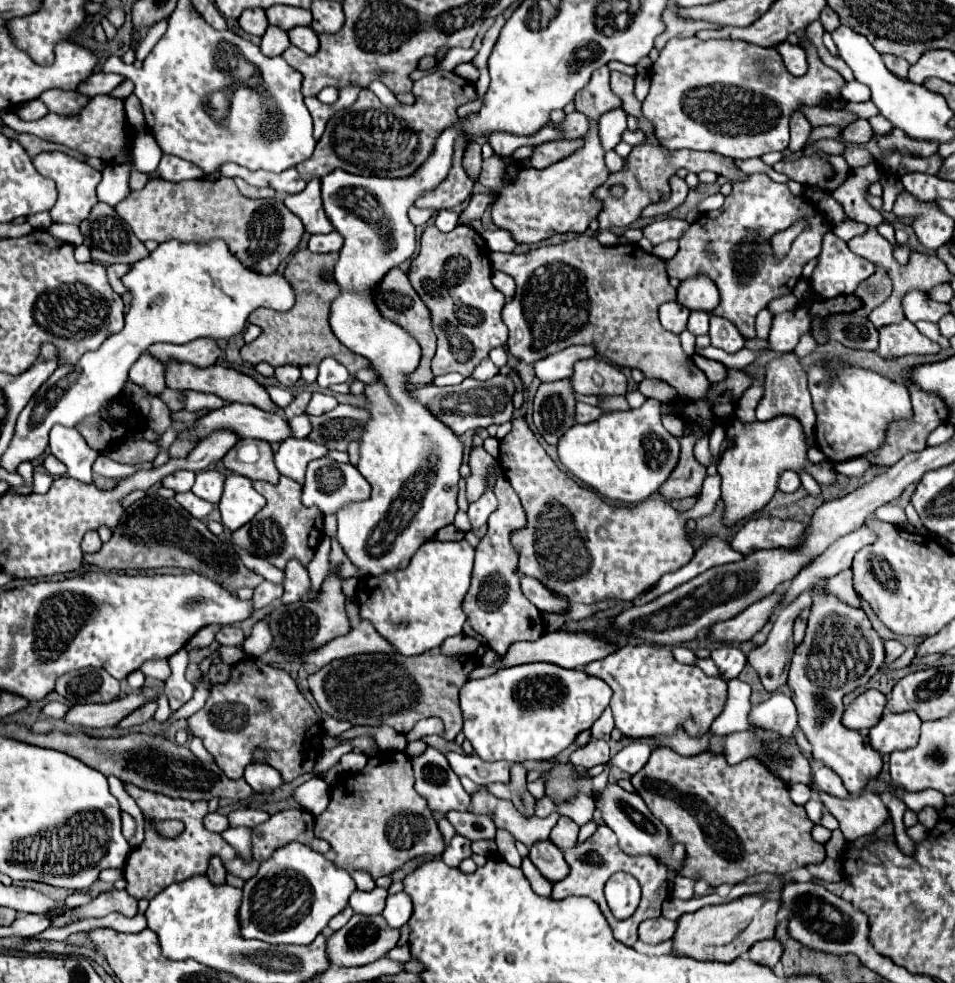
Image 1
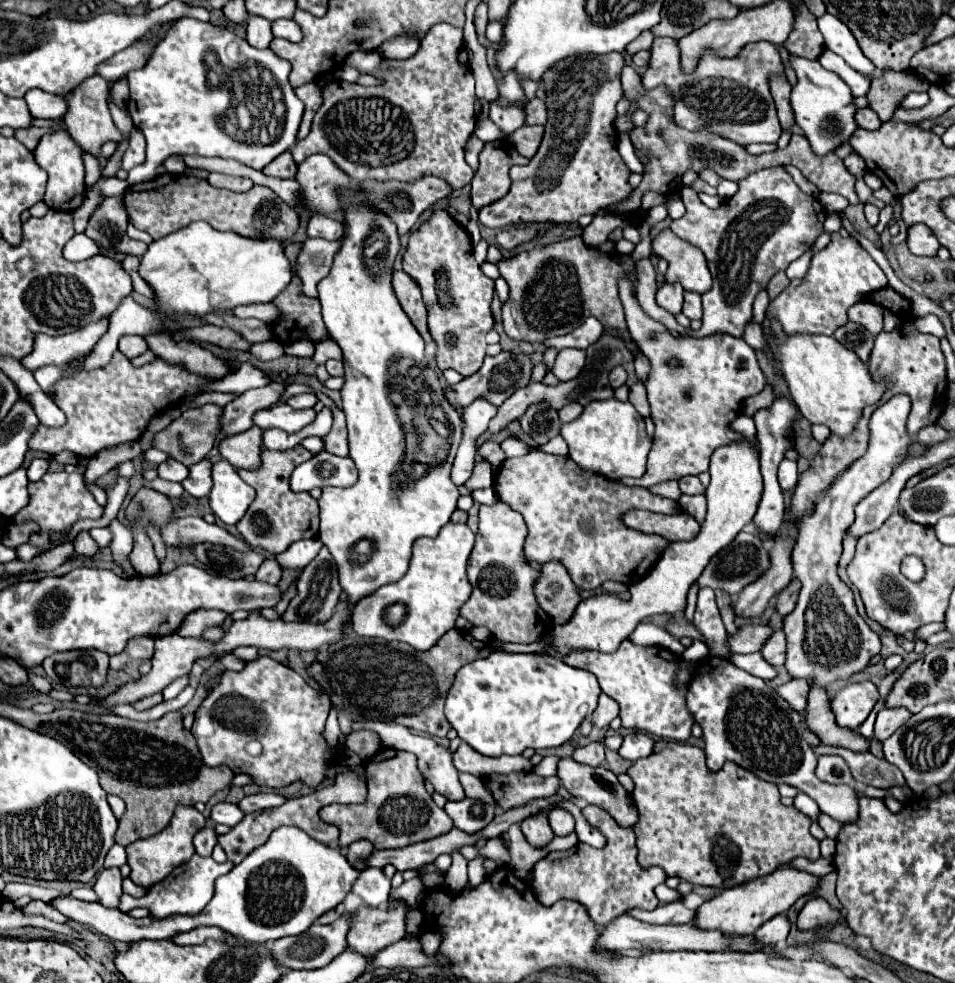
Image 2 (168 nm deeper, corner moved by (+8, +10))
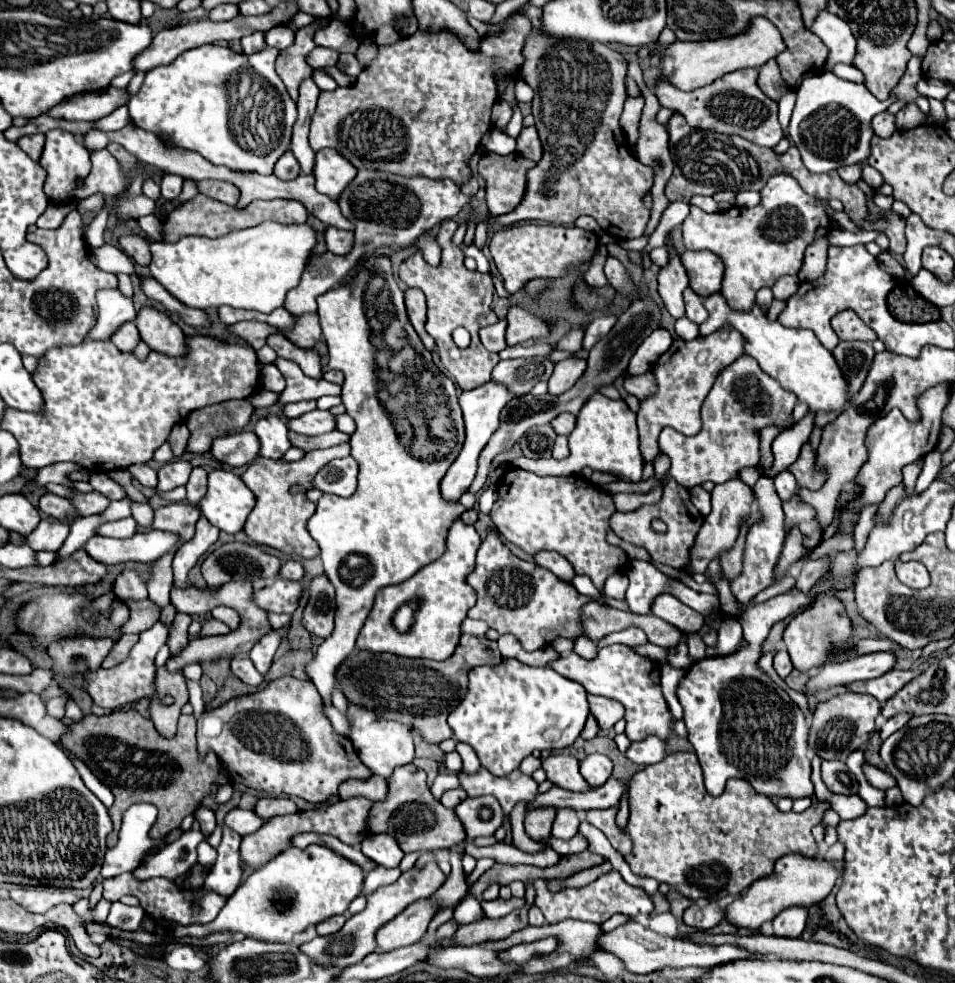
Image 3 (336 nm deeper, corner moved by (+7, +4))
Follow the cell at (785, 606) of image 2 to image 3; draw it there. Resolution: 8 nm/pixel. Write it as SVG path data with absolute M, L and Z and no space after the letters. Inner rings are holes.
M826 558L824 560L808 560L808 562L804 562L804 566L800 570L800 576L796 578L796 586L794 588L806 594L820 580L820 576L824 572L828 572L828 568L830 568L830 564L828 564Z

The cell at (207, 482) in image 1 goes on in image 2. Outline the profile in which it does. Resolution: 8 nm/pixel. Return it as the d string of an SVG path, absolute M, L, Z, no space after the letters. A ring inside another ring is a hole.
M201 460L199 464L189 466L189 476L183 480L183 488L193 498L203 498L211 490L211 462Z

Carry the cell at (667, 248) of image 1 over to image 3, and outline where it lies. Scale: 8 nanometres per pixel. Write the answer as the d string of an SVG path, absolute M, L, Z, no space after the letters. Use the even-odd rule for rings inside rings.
M706 250L702 252L684 252L680 256L682 266L688 272L690 278L690 288L706 298L712 296L720 290L720 282L722 282L722 260L716 254L710 254Z

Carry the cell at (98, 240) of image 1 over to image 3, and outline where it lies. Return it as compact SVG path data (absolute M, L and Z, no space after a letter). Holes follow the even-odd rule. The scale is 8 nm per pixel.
M122 236L118 238L120 248L140 266L148 266L150 264L150 246L138 238L138 236Z

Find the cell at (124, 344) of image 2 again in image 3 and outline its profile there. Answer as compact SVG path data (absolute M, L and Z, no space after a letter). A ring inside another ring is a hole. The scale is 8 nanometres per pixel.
M126 322L126 326L120 326L120 330L114 334L112 342L120 352L134 352L134 348L140 342L140 334L138 334L136 324L134 322Z

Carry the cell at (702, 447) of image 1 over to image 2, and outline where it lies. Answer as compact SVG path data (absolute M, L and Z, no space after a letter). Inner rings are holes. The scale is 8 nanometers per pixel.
M619 256L621 266L625 276L619 278L619 298L625 308L625 320L629 326L629 332L633 340L637 342L639 350L651 360L651 374L649 380L645 382L647 396L649 396L649 406L651 406L651 420L655 424L655 436L653 436L653 448L649 452L647 460L647 472L643 478L633 480L633 478L621 478L619 482L625 486L641 486L641 488L651 488L659 482L667 480L679 480L683 476L697 476L709 468L711 454L725 444L731 442L741 442L743 436L735 430L731 430L731 422L739 416L739 406L745 398L759 394L765 386L765 374L761 372L755 350L743 340L743 338L733 338L727 334L721 336L707 336L707 338L689 338L689 340L675 340L669 330L647 316L643 308L637 302L635 296L635 286L633 286L633 274L635 274L635 262L629 260L629 256ZM655 334L655 336L653 336ZM677 360L677 366L671 368L669 362Z

